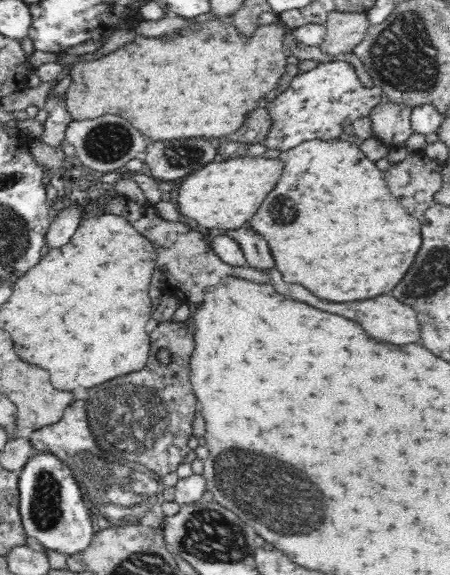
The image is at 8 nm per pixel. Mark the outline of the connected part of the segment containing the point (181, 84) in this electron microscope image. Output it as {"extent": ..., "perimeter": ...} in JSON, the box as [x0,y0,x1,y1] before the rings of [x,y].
{"extent":[64,19,287,140],"perimeter":[[[222,19],[207,20],[203,23],[194,23],[194,26],[184,28],[178,34],[168,34],[162,38],[144,38],[137,35],[130,44],[122,46],[117,50],[111,51],[108,56],[103,56],[92,61],[78,61],[72,65],[68,71],[70,75],[70,85],[66,90],[64,97],[66,98],[67,110],[74,120],[93,119],[105,114],[118,114],[122,118],[126,118],[136,130],[140,130],[144,136],[148,136],[150,140],[180,140],[180,138],[222,138],[228,136],[232,132],[236,132],[248,118],[248,114],[259,108],[258,101],[270,90],[277,86],[280,76],[284,73],[287,65],[287,56],[282,51],[283,40],[286,36],[284,25],[278,24],[260,25],[256,28],[256,32],[247,38],[241,36],[236,29],[234,23],[230,20],[222,21]]]}

